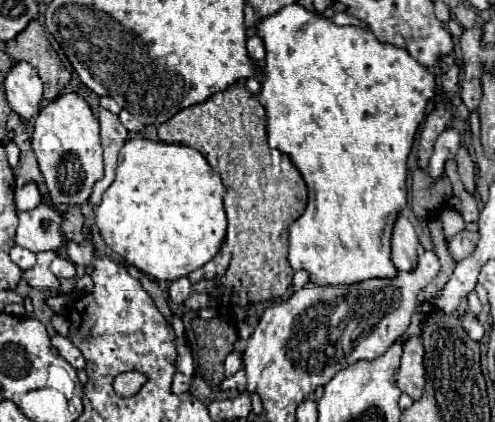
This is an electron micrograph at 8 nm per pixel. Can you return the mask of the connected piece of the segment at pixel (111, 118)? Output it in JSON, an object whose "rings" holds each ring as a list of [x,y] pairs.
{"rings":[[[99,107],[99,123],[101,123],[101,143],[103,143],[104,175],[93,185],[93,193],[89,197],[91,205],[99,205],[103,191],[113,183],[117,169],[117,155],[127,141],[127,129],[121,125],[119,117],[111,111]]]}

